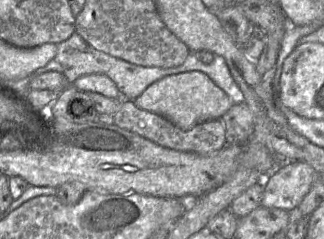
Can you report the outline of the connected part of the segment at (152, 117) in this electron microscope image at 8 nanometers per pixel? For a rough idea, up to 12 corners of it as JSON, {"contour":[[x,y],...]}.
{"contour":[[123,99],[115,125],[160,146],[210,155],[227,144],[222,119],[182,130]]}

